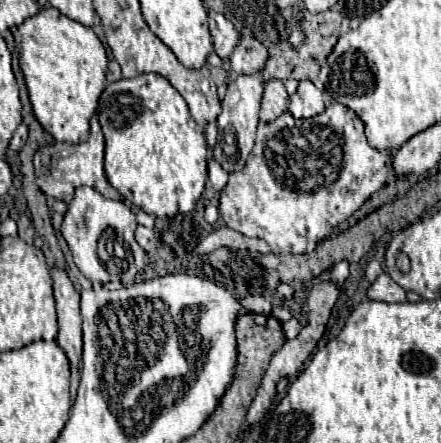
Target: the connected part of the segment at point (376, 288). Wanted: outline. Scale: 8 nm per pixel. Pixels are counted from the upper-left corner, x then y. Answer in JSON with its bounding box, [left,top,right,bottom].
[368,272,406,302]

